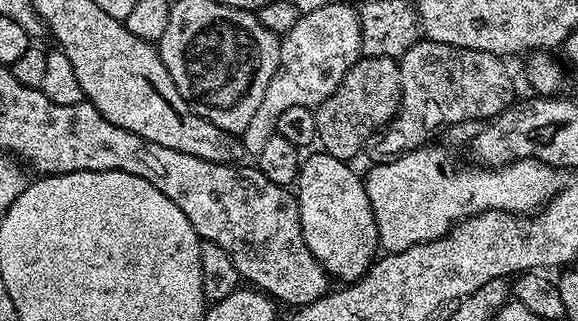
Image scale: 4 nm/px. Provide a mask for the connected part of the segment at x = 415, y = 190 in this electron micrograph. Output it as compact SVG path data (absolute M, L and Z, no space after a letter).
M429 144L421 146L418 150L411 150L408 154L401 154L391 160L385 160L379 164L373 165L372 171L366 174L364 178L364 187L370 196L370 208L374 212L374 220L378 228L378 236L380 237L379 249L384 252L395 252L398 250L405 250L411 246L417 246L423 242L432 242L435 238L440 238L443 234L447 234L457 222L464 221L465 218L481 214L483 210L502 210L507 208L509 211L531 216L541 209L547 203L548 199L552 197L554 191L561 185L562 178L553 167L547 166L544 162L535 162L533 158L524 158L521 162L514 162L511 166L503 168L475 168L476 170L459 170L458 167L452 163L452 158L437 144Z

